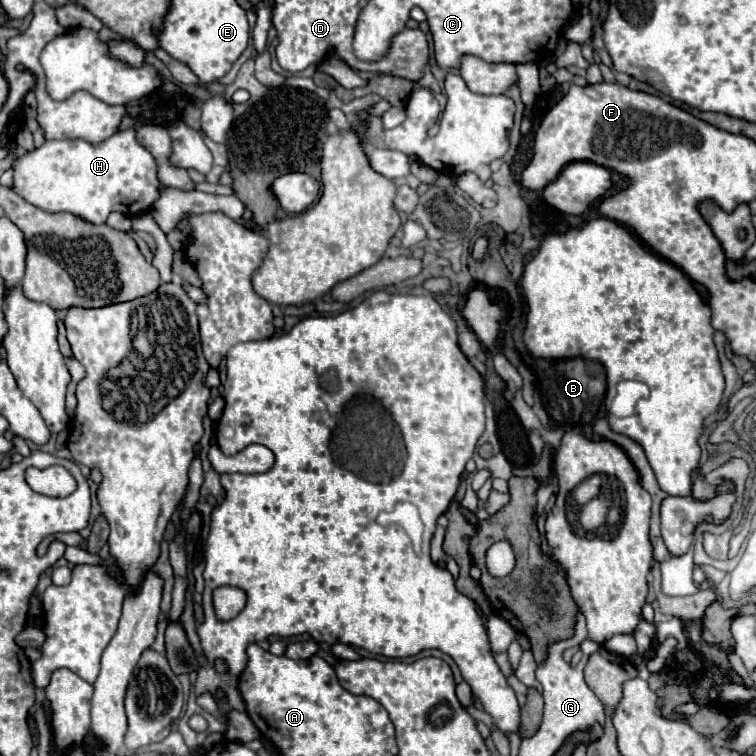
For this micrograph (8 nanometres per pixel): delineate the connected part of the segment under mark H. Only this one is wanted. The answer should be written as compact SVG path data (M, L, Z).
M122 130L100 146L84 140L48 140L40 148L14 156L12 190L26 202L46 212L72 212L92 224L104 224L108 214L118 210L136 216L158 198L156 162L136 142L136 130Z

